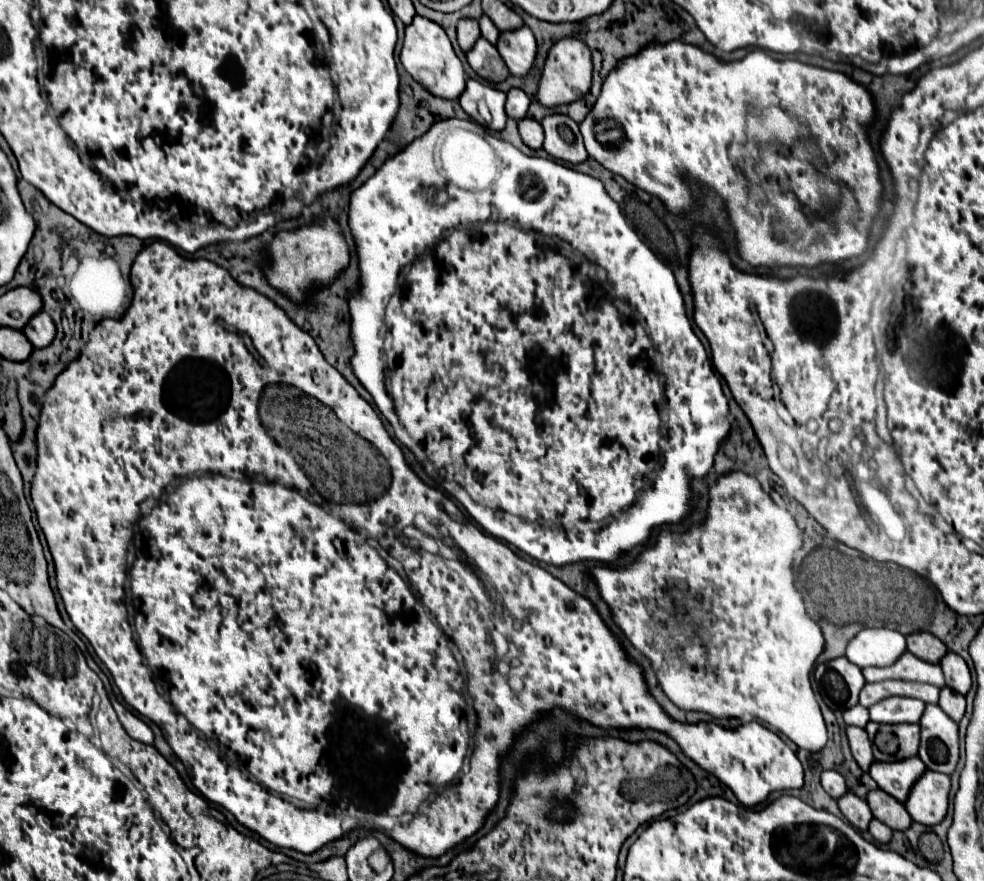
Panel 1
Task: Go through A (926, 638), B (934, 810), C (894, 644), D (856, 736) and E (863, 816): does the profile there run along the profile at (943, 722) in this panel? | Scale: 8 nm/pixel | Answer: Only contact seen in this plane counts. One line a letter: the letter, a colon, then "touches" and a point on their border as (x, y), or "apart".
A: apart
B: touches (938, 771)
C: apart
D: apart
E: apart

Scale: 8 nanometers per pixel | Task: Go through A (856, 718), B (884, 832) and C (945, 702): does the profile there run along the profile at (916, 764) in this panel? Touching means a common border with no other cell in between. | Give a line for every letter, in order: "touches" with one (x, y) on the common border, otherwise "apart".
A: apart
B: apart
C: apart

